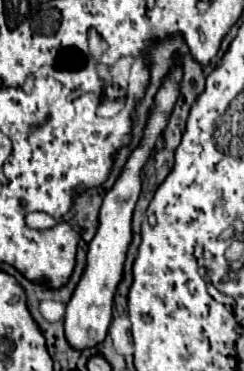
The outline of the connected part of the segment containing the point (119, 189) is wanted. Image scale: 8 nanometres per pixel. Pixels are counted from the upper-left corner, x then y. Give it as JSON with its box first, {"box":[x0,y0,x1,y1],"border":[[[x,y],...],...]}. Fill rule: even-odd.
{"box":[64,66,182,350],"border":[[[176,66],[170,70],[170,74],[164,80],[164,86],[160,88],[160,92],[156,94],[156,106],[152,110],[152,116],[148,120],[148,126],[144,130],[144,140],[142,144],[132,152],[132,156],[128,158],[124,172],[120,174],[120,178],[116,180],[114,188],[106,194],[102,210],[100,210],[100,226],[98,232],[94,236],[94,240],[90,242],[90,250],[88,250],[88,266],[86,272],[82,274],[72,300],[66,306],[66,316],[64,316],[64,332],[66,332],[66,340],[74,350],[88,350],[98,346],[100,342],[104,342],[110,322],[112,322],[112,298],[114,298],[114,290],[122,278],[122,264],[126,258],[126,250],[128,244],[132,240],[132,230],[130,230],[130,222],[132,222],[132,210],[136,206],[138,194],[140,194],[140,170],[144,168],[146,160],[152,154],[152,148],[158,140],[158,136],[162,134],[168,116],[172,112],[172,106],[176,104],[178,98],[178,82],[182,78],[182,68]]]}

